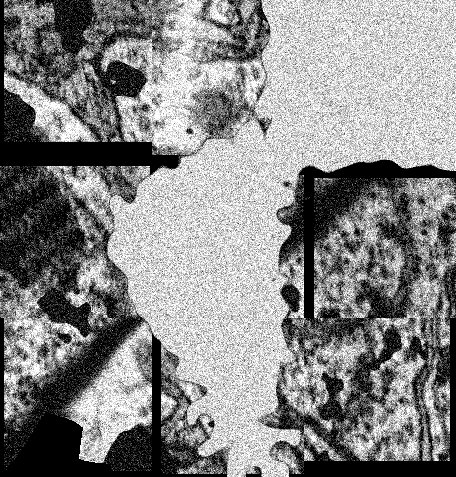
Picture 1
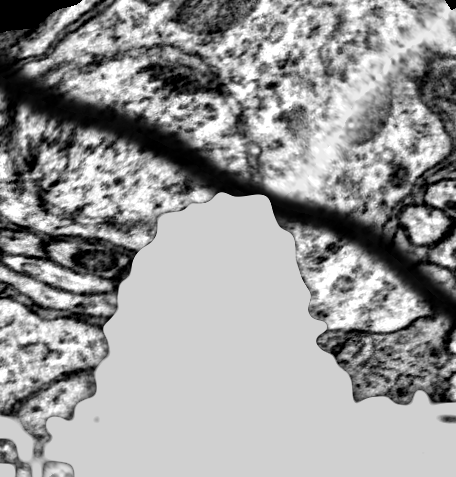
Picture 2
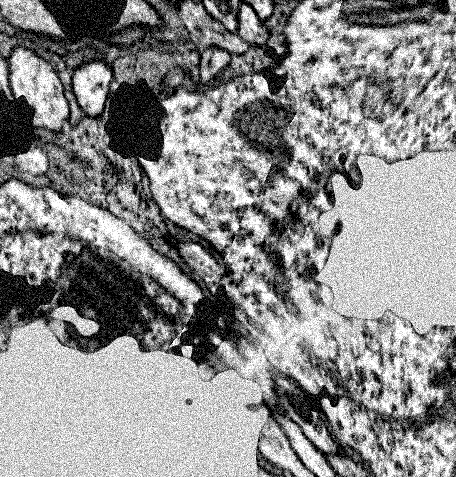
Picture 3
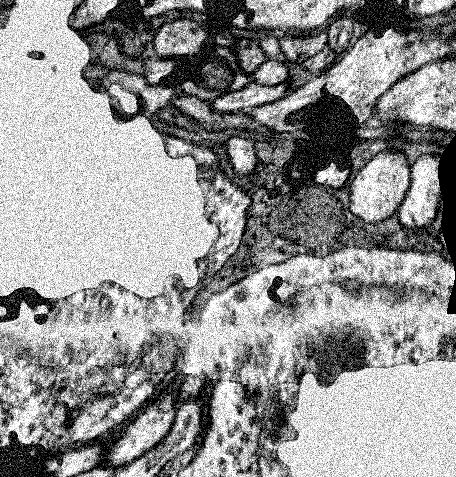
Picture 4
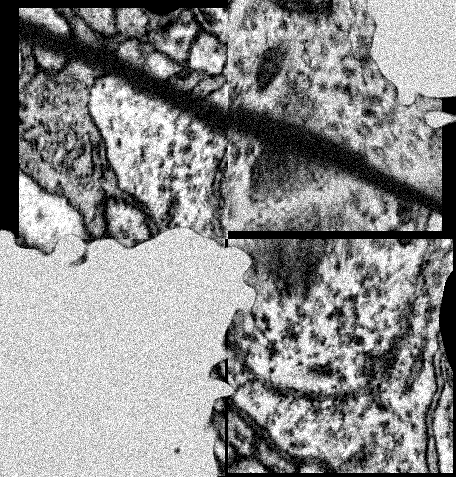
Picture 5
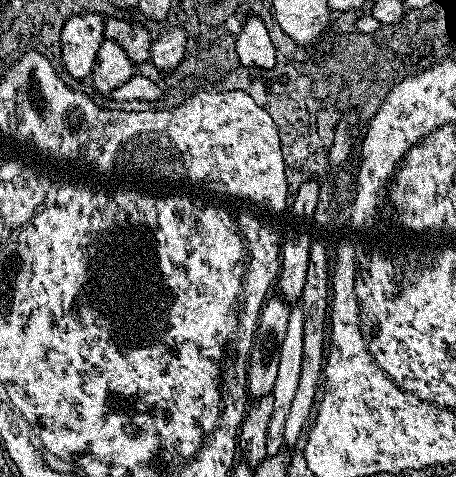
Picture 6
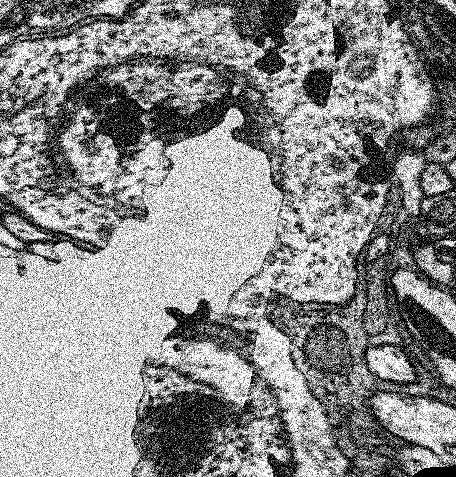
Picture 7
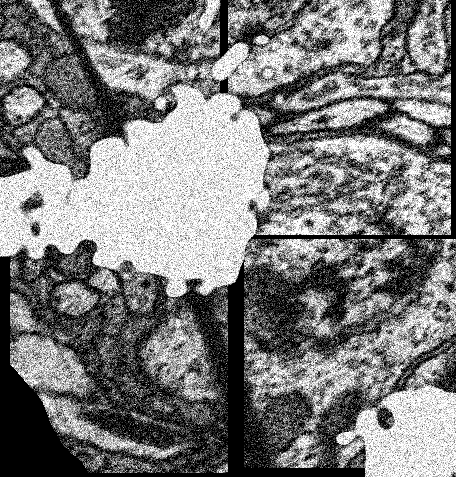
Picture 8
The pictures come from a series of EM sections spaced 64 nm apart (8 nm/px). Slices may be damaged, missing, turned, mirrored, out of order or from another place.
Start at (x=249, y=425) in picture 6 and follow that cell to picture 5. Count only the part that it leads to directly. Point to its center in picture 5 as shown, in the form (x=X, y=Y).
(x=233, y=430)

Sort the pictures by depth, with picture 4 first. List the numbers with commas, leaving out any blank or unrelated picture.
4, 8, 7, 1, 3, 5, 2, 6

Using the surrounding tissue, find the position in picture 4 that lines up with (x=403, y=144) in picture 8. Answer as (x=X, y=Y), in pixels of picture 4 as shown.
(x=85, y=439)

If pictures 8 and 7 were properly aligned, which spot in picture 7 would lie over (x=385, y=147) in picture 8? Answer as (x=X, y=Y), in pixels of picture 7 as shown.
(x=35, y=215)

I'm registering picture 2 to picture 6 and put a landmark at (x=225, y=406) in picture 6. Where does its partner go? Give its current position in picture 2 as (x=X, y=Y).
(x=61, y=220)

